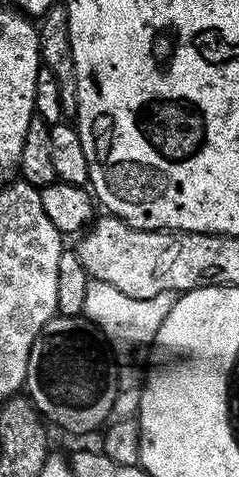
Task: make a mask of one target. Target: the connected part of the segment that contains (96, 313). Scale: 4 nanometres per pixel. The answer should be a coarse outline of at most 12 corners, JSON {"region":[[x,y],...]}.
{"region":[[88,283],[85,316],[116,358],[115,418],[137,414],[147,360],[176,295]]}

